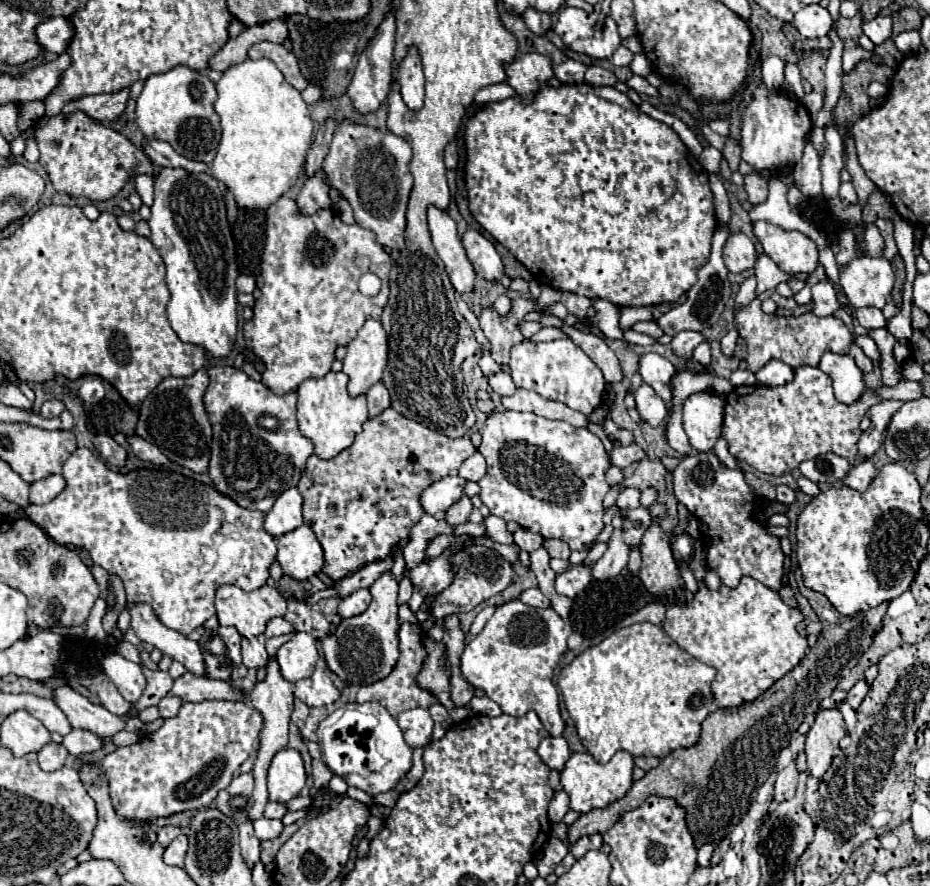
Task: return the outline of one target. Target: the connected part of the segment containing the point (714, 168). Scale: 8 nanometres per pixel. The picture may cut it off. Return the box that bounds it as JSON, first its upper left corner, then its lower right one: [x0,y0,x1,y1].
[700,145,722,173]

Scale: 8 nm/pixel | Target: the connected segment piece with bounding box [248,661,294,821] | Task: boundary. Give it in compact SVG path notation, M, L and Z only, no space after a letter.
M268 661L268 675L264 683L258 683L254 687L254 691L248 695L248 701L252 703L252 707L262 715L264 725L260 731L260 749L258 749L258 757L252 769L256 787L252 793L252 809L248 811L248 821L256 821L264 815L264 805L268 803L268 791L266 791L266 773L268 773L268 765L272 761L272 757L286 747L288 743L288 725L290 725L290 713L292 713L292 703L294 703L294 695L292 695L292 687L294 683L286 681L280 675L280 667L276 661Z

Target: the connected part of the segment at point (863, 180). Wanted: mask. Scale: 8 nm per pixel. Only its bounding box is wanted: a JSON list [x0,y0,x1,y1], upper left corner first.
[846,137,876,207]

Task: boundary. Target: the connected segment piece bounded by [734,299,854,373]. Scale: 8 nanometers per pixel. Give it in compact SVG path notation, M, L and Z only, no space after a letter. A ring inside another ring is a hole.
M752 299L746 307L738 309L734 313L734 327L738 331L738 337L746 341L746 363L748 371L756 373L762 369L770 359L780 359L792 369L798 369L802 365L818 367L820 357L826 351L846 355L852 345L852 333L838 317L816 317L814 313L804 313L800 317L784 317L784 315L766 315L760 309L760 299Z

